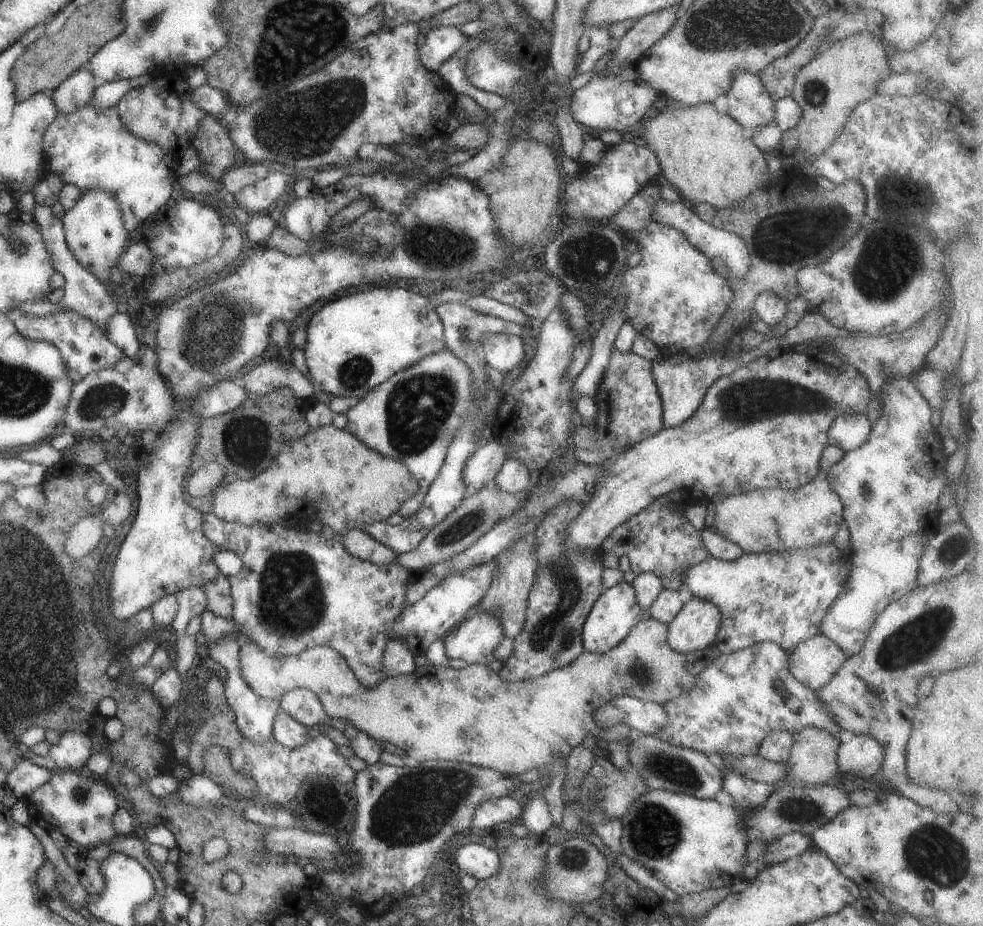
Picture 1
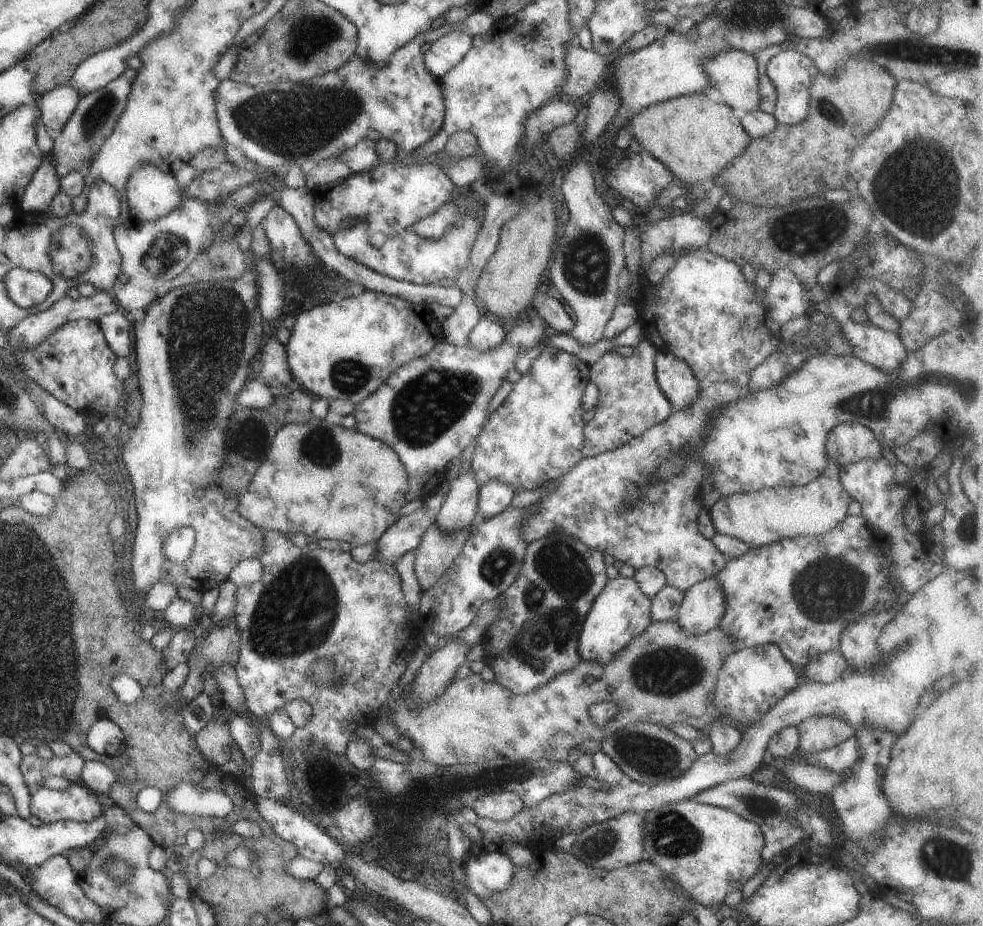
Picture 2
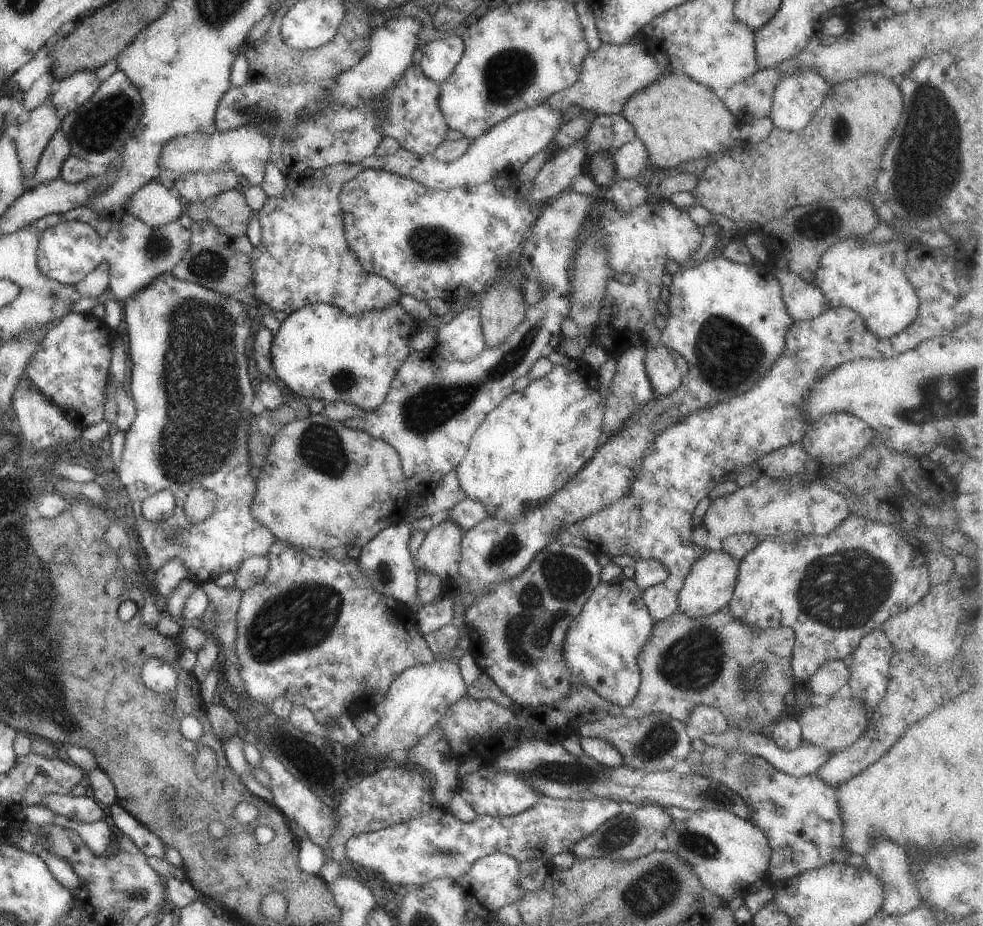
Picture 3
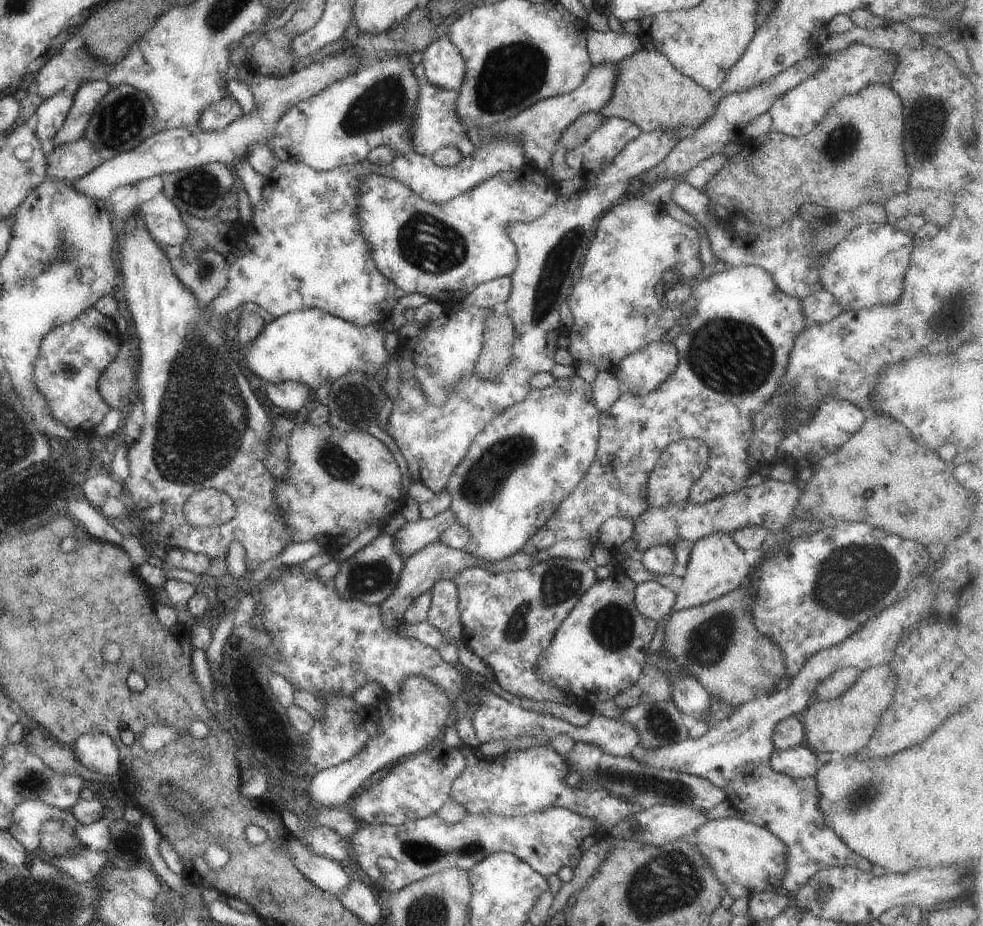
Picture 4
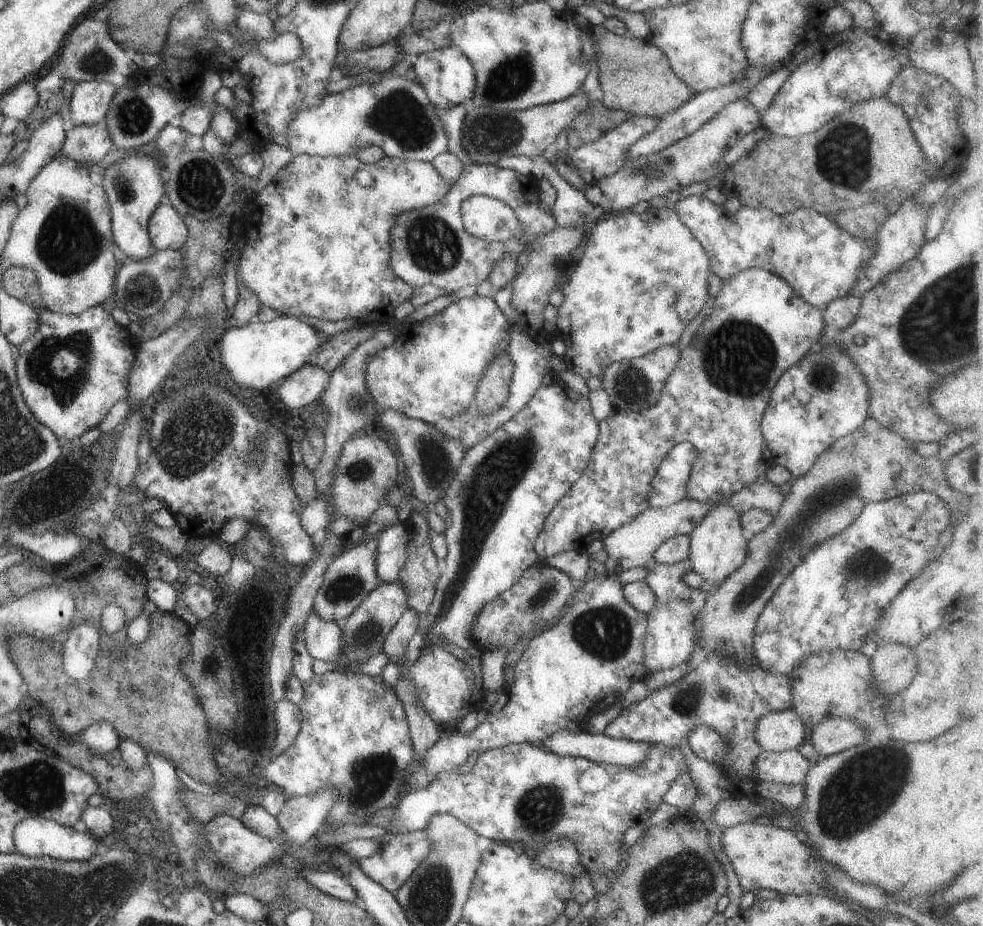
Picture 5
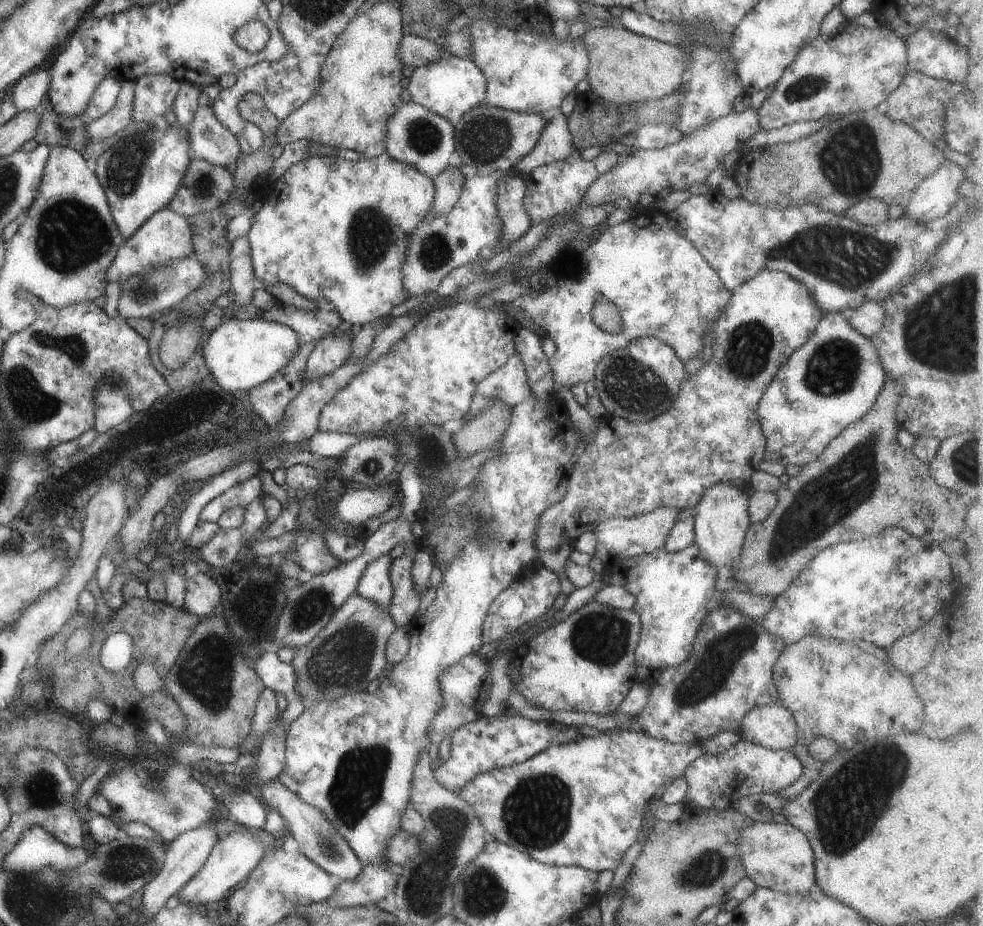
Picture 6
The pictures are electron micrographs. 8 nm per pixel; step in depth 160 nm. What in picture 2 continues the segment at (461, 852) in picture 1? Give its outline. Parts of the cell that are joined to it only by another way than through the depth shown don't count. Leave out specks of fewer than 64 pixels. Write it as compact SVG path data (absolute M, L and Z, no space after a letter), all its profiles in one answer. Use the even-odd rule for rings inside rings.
M492 851L477 857L469 857L466 859L464 866L465 888L479 900L487 899L494 892L505 890L508 887L511 877L514 875L514 867L509 857L499 851Z

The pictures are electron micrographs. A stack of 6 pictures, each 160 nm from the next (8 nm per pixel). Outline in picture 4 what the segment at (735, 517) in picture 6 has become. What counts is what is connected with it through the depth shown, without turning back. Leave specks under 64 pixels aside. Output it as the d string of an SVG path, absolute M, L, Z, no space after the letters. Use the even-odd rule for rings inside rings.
M709 534L705 538L699 538L691 544L683 582L675 594L671 611L693 608L735 590L746 579L754 562L750 551L745 552L735 546L728 534Z

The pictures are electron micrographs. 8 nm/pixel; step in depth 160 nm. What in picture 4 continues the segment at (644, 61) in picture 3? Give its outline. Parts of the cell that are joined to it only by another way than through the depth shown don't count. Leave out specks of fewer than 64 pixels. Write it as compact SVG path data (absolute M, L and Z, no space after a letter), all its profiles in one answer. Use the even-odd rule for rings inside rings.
M616 63L592 65L585 78L583 78L583 82L571 92L539 100L526 110L515 114L513 118L495 122L489 128L469 128L465 132L467 140L471 144L479 144L479 142L483 142L483 138L495 136L495 134L499 134L499 136L521 134L521 138L523 138L521 140L521 152L523 152L525 164L529 168L535 168L540 174L544 174L554 152L555 143L558 142L563 130L581 114L598 112L608 98L611 98L611 90L615 88L615 72L617 72Z

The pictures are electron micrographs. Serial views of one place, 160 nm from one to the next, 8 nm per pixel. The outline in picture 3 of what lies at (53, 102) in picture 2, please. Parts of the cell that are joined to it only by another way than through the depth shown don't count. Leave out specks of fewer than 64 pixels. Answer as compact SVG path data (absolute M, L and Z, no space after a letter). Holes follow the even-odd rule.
M47 98L37 108L31 109L26 119L13 129L10 136L12 145L15 147L19 168L22 171L20 181L23 186L29 186L24 183L32 180L46 142L59 126L60 120Z

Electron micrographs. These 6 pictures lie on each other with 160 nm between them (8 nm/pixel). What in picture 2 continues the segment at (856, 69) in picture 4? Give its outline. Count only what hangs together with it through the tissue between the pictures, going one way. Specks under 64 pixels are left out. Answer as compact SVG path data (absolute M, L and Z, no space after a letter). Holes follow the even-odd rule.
M779 51L766 62L766 77L772 82L776 92L770 113L777 124L793 126L807 116L810 101L808 88L817 73L817 67L811 59L797 51Z

